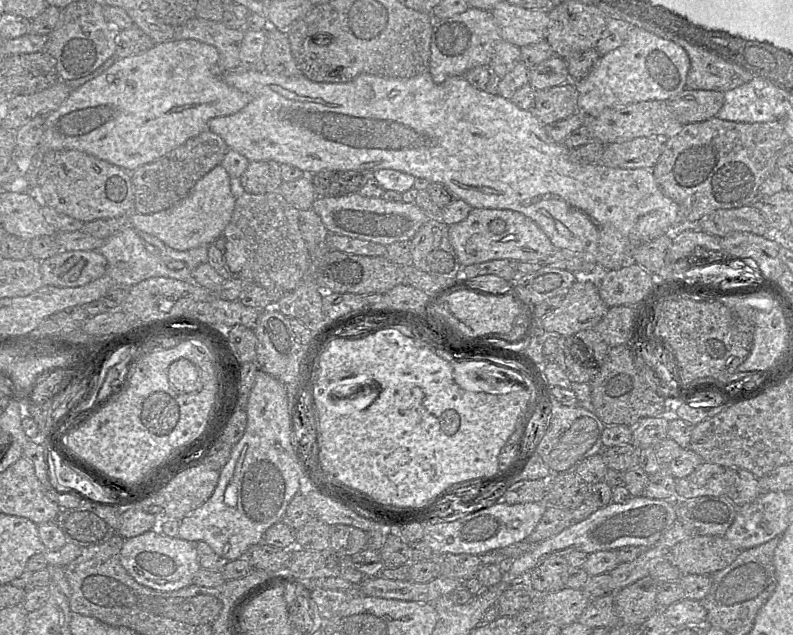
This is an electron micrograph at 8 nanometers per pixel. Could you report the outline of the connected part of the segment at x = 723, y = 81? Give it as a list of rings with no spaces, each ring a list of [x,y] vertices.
[[[669,33],[666,34],[670,35],[671,42],[681,46],[689,57],[690,69],[686,78],[686,89],[724,93],[754,79],[752,74],[740,67],[694,47]]]

